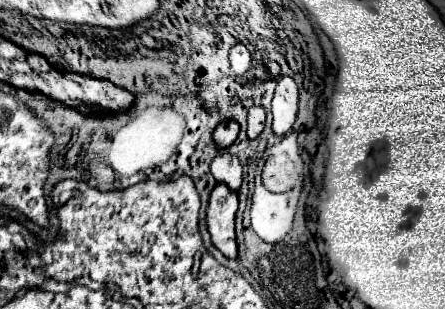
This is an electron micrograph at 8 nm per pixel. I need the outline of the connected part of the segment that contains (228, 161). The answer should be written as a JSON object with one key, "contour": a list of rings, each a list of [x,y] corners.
{"contour":[[[221,153],[211,163],[211,173],[219,183],[225,183],[231,191],[239,191],[243,185],[243,165],[239,157],[231,153]]]}

